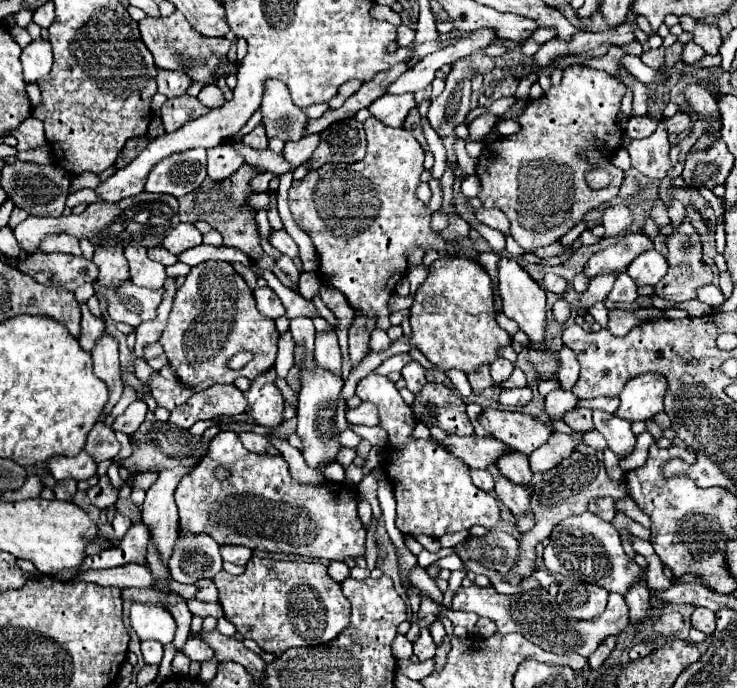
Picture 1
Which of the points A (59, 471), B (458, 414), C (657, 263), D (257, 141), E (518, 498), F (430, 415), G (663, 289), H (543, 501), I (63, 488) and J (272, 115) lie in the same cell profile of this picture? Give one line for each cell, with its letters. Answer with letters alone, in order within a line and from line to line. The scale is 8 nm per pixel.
A
B F
C
D
E
G
H
I
J

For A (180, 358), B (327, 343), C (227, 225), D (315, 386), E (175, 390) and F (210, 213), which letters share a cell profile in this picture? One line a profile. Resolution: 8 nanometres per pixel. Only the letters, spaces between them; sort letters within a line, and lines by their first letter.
A
B
C F
D
E

